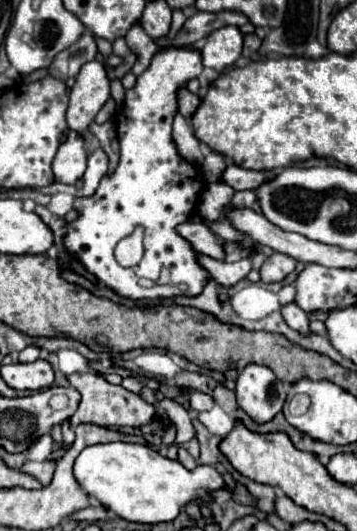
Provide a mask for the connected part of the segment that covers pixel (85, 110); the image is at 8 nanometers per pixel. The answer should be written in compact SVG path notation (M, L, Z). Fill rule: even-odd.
M92 60L80 68L76 84L70 90L70 106L66 112L68 128L84 132L104 102L110 98L110 80L102 62Z

